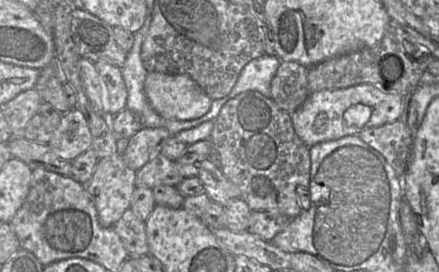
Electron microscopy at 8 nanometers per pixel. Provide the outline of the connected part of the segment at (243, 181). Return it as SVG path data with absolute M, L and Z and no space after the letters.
M256 90L246 91L228 100L213 121L209 137L211 161L237 186L240 198L251 211L280 213L293 219L310 209L310 154L309 147L296 135L291 113L283 111L270 95Z

